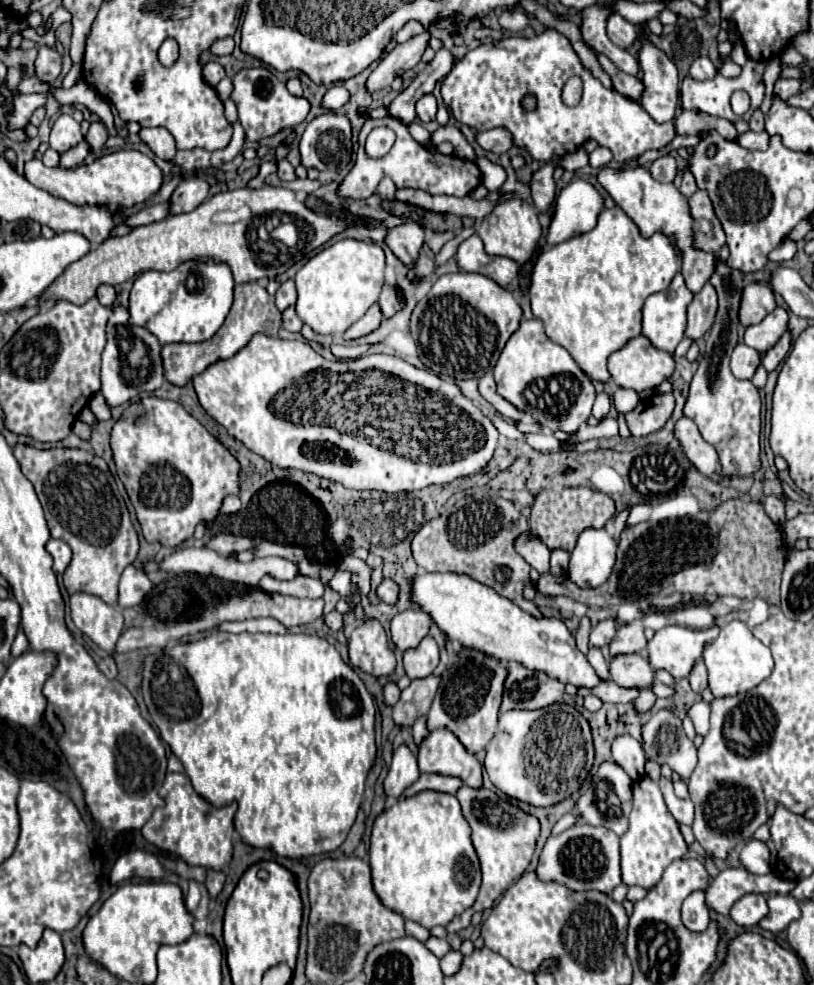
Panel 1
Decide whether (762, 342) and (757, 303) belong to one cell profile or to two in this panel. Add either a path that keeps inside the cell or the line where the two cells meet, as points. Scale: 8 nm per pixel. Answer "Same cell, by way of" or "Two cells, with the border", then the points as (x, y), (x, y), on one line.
Two cells, with the border (745, 328), (760, 323), (777, 306)

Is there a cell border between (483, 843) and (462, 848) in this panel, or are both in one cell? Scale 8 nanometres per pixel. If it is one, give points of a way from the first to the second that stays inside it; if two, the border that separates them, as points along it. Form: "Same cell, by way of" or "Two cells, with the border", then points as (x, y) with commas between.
Two cells, with the border (476, 901), (482, 882), (480, 860), (472, 843), (472, 828), (462, 813), (462, 806), (456, 794)

